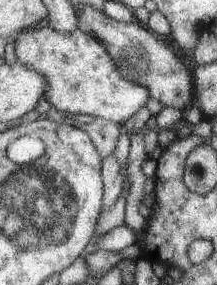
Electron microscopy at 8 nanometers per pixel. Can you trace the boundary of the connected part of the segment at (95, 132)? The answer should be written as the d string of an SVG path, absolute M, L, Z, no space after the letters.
M97 117L90 123L81 123L80 127L90 134L102 160L106 160L110 154L113 154L118 146L118 139L126 132L122 123L102 117Z

